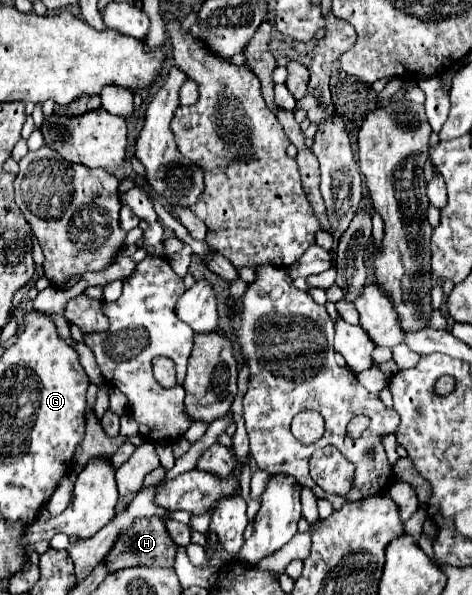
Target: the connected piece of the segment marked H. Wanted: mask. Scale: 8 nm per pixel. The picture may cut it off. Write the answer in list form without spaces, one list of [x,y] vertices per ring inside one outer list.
[[[154,516],[154,518],[138,518],[138,522],[134,522],[134,526],[130,526],[130,530],[126,530],[126,534],[122,534],[122,538],[118,538],[118,542],[114,542],[110,554],[104,558],[104,562],[110,572],[122,570],[122,568],[132,568],[132,566],[172,568],[174,554],[176,554],[176,544],[170,538],[164,520]]]

